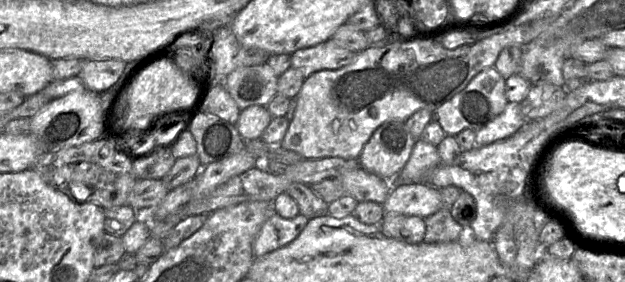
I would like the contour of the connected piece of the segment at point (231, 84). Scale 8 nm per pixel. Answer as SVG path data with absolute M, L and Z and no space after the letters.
M263 63L256 66L239 67L224 80L226 90L240 110L253 105L267 106L278 93L278 76Z

